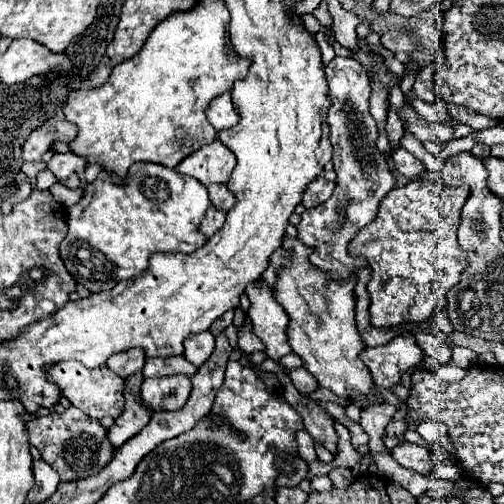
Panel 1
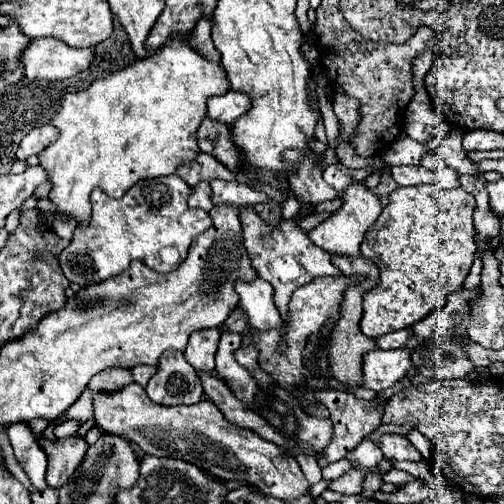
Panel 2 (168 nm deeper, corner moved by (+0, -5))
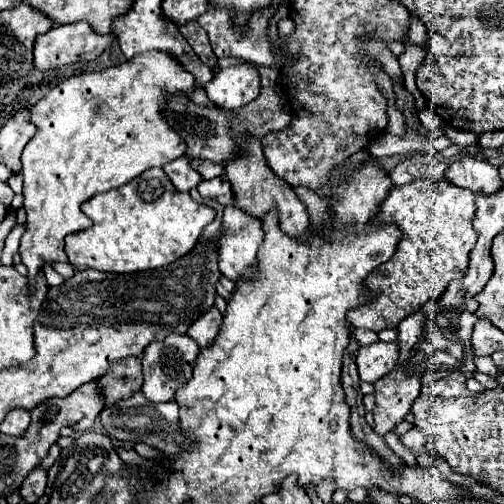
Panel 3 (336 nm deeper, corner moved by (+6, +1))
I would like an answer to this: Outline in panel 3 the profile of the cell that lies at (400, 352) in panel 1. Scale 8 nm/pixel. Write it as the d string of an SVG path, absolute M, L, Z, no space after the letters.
M375 342L371 346L361 346L357 352L357 370L363 382L375 382L389 374L397 366L399 346L395 342Z

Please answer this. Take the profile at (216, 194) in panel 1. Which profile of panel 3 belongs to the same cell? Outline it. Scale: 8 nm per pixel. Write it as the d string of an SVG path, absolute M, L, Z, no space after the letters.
M213 178L213 180L203 180L197 186L199 194L203 198L213 198L223 206L233 206L233 194L231 194L231 184L225 178Z

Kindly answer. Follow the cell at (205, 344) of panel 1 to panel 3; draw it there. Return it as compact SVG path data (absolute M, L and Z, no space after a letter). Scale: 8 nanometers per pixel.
M211 308L197 322L193 322L193 326L189 326L187 334L199 344L199 348L209 348L219 334L221 318L223 314L217 308Z

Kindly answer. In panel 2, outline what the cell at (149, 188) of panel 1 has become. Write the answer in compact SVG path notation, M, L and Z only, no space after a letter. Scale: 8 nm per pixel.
M177 174L165 178L141 180L119 200L109 198L107 194L99 192L99 188L93 190L89 196L93 206L91 224L87 228L75 228L71 244L59 254L59 264L65 278L79 286L95 284L127 270L133 260L141 260L147 268L155 272L173 272L187 258L187 252L195 242L195 238L212 226L210 215L201 208L189 208L187 198L189 198L189 186L183 184L183 180Z

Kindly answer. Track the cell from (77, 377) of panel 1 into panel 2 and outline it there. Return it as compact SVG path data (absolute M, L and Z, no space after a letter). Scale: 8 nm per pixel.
M129 384L123 392L115 392L115 396L95 396L95 422L103 432L129 440L145 454L185 460L221 480L253 484L265 496L297 500L311 486L295 458L279 456L277 444L263 440L253 430L227 422L211 400L201 400L193 406L163 406L147 400L139 384Z

